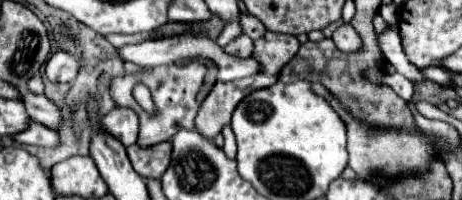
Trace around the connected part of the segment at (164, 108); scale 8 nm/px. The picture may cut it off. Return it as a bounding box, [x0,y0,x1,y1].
[111,61,205,147]

